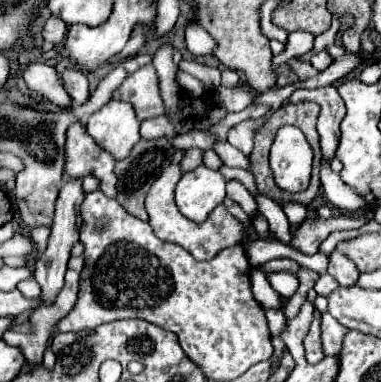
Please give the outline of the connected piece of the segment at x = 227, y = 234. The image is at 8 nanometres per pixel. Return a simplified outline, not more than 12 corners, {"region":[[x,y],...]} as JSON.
{"region":[[178,164],[150,186],[146,212],[160,240],[196,260],[246,238],[246,226],[222,204],[206,222],[174,206]]}

